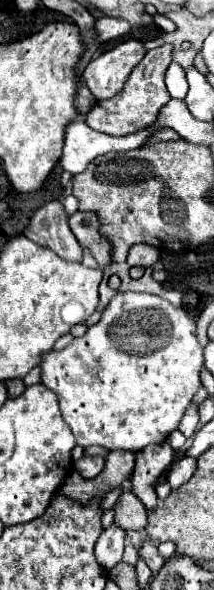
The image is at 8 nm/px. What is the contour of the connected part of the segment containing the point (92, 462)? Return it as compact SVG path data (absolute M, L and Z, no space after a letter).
M81 456L77 462L75 462L75 470L83 476L83 478L95 478L99 476L99 472L103 470L105 466L105 458L103 456Z

